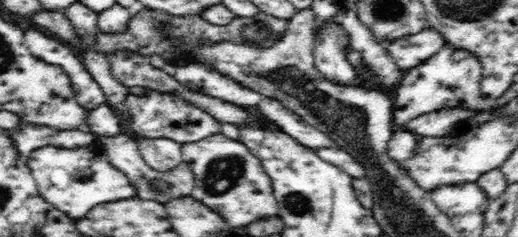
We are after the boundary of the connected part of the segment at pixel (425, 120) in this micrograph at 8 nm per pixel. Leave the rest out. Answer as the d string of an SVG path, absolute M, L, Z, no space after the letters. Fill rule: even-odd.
M440 109L436 113L428 113L424 117L416 117L412 121L406 123L406 129L418 135L426 135L426 137L438 137L438 135L446 135L454 125L468 121L472 117L476 117L480 111L470 111L470 109Z

